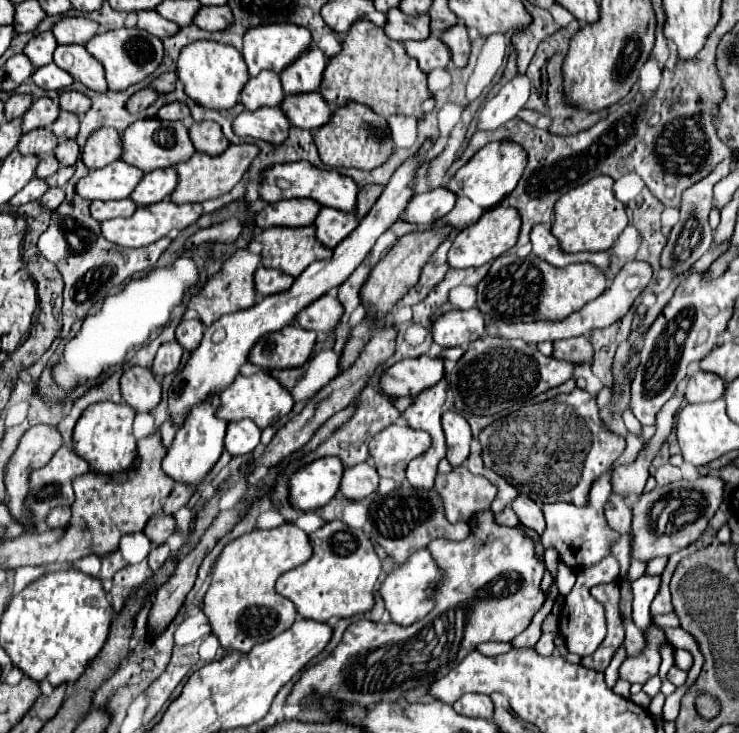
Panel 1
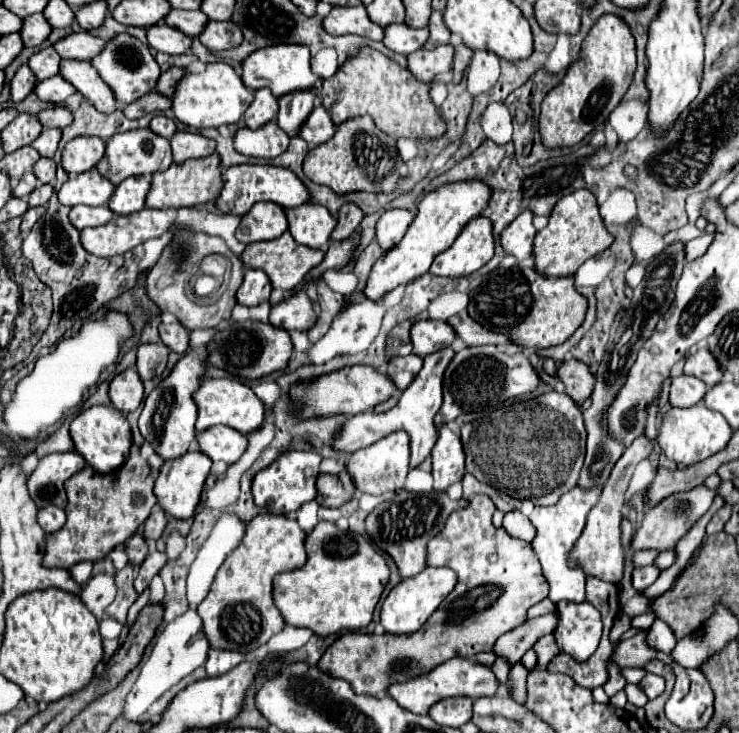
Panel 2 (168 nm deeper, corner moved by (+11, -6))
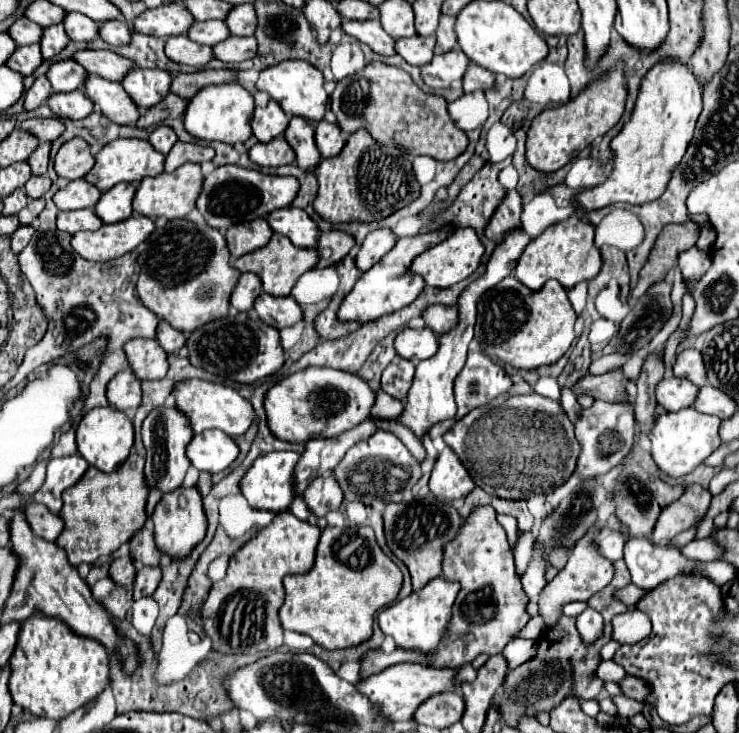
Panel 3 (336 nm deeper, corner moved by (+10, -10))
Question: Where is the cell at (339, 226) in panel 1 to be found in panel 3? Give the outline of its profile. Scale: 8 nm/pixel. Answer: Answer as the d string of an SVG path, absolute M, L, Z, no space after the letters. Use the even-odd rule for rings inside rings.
M284 207L272 211L270 215L266 215L266 219L276 233L286 235L296 247L316 247L320 229L304 209Z

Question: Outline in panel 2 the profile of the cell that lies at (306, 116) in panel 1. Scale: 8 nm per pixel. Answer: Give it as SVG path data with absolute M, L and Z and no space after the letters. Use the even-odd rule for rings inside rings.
M315 107L309 119L305 121L305 125L301 127L301 137L311 145L327 143L333 133L335 133L335 125L323 107Z

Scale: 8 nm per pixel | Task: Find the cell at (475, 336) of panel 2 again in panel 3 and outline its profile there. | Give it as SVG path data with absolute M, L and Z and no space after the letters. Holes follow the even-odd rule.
M432 305L432 307L428 307L428 311L424 311L422 317L432 331L436 331L438 335L444 335L458 325L458 307L456 305L452 305L452 307Z

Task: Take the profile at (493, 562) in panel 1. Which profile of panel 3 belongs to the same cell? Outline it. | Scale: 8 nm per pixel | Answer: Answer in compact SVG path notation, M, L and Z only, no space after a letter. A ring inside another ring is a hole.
M478 505L472 509L470 517L464 521L464 525L460 527L458 535L444 545L444 557L442 557L442 575L444 577L454 577L462 589L452 605L452 617L450 623L444 631L444 637L438 645L436 651L432 653L420 653L420 651L412 651L412 649L394 649L392 653L384 653L382 649L370 649L366 651L366 655L360 661L360 679L366 679L390 665L396 663L426 663L430 667L462 667L466 663L472 663L480 653L486 655L494 655L500 653L522 629L524 625L530 621L530 615L526 611L528 605L528 595L522 591L522 583L520 583L520 575L514 567L514 555L512 555L512 547L508 543L506 531L498 525L496 521L496 511L494 507L488 505Z

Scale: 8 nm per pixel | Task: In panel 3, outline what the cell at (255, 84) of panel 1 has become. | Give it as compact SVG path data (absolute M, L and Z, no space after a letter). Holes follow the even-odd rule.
M272 99L268 101L268 105L264 107L256 107L254 111L254 119L252 119L252 133L256 135L258 141L268 143L270 139L278 137L284 133L286 125L288 125L288 115L282 111L282 107L278 107L278 103L274 103Z

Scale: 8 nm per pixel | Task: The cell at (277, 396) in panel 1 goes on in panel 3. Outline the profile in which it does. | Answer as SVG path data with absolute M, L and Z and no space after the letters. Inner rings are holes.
M190 379L186 383L180 383L178 389L174 391L174 395L176 395L176 405L190 419L194 433L202 433L208 429L220 429L220 431L228 433L230 437L240 437L254 423L256 413L254 413L250 401L246 401L236 389L232 389L228 385L202 379Z

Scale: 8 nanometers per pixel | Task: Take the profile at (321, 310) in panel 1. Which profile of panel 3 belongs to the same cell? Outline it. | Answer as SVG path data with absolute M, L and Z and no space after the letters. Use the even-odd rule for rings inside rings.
M262 293L256 303L254 303L254 309L258 311L260 319L270 325L270 327L276 327L276 329L284 329L284 327L292 327L296 325L298 321L304 319L302 315L302 309L298 307L298 303L294 303L294 297L284 297L284 299L278 299L274 295L266 295Z

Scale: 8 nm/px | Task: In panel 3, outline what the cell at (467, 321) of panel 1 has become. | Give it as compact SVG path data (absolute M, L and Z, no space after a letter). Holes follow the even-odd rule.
M402 329L394 341L394 347L400 357L414 363L432 357L438 351L438 335L432 329Z

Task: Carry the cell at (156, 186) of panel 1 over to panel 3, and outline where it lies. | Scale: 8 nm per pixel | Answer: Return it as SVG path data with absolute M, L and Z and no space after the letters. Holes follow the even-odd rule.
M118 183L110 191L102 193L102 201L96 205L96 215L104 219L104 223L118 223L132 215L132 201L136 195L136 187L132 183Z

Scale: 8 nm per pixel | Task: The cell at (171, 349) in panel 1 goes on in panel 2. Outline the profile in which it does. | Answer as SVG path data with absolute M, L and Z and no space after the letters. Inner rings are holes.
M145 343L137 347L137 373L139 377L153 379L165 371L169 349L163 343Z

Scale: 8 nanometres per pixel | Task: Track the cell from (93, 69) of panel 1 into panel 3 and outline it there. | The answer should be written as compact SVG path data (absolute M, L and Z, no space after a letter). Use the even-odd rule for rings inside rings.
M86 75L84 93L92 99L94 105L98 105L104 117L118 125L134 125L136 119L140 117L138 107L134 107L134 101L126 95L120 83Z

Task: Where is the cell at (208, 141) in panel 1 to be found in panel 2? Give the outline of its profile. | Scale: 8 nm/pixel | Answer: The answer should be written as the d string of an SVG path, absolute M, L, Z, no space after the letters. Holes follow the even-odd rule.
M179 131L171 137L171 149L173 149L173 163L183 163L187 159L199 159L215 153L215 141L199 133Z

